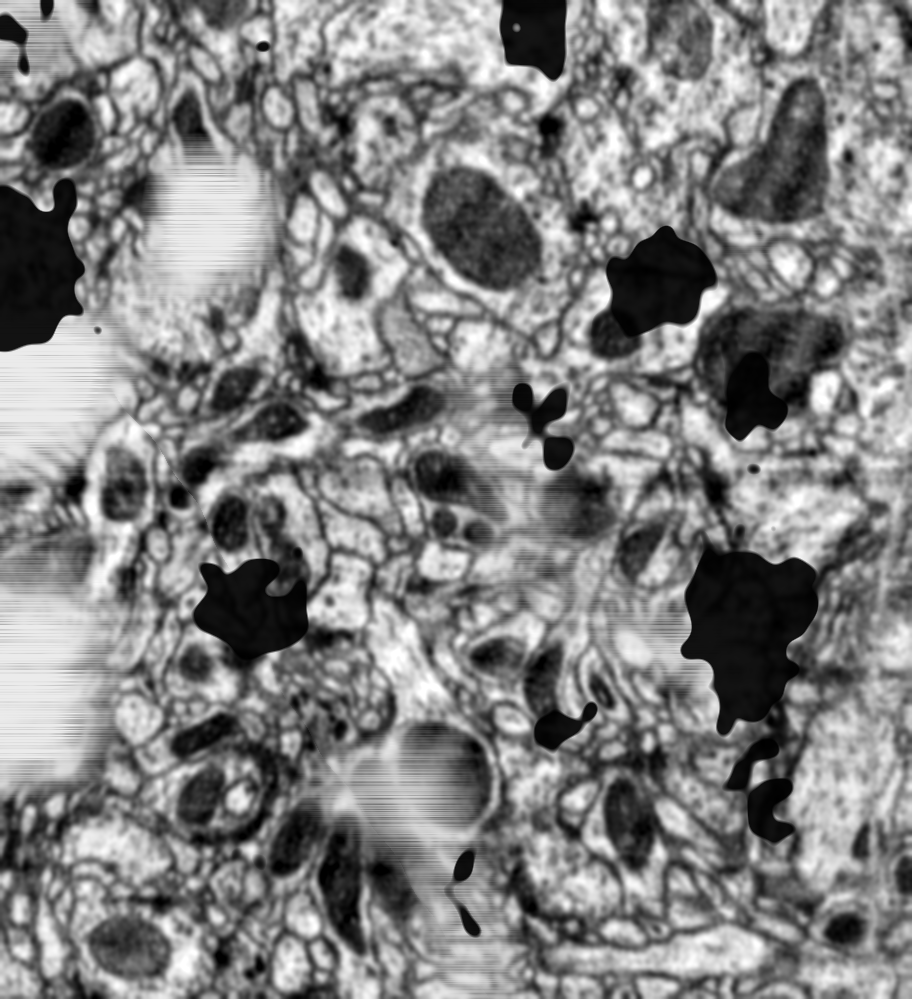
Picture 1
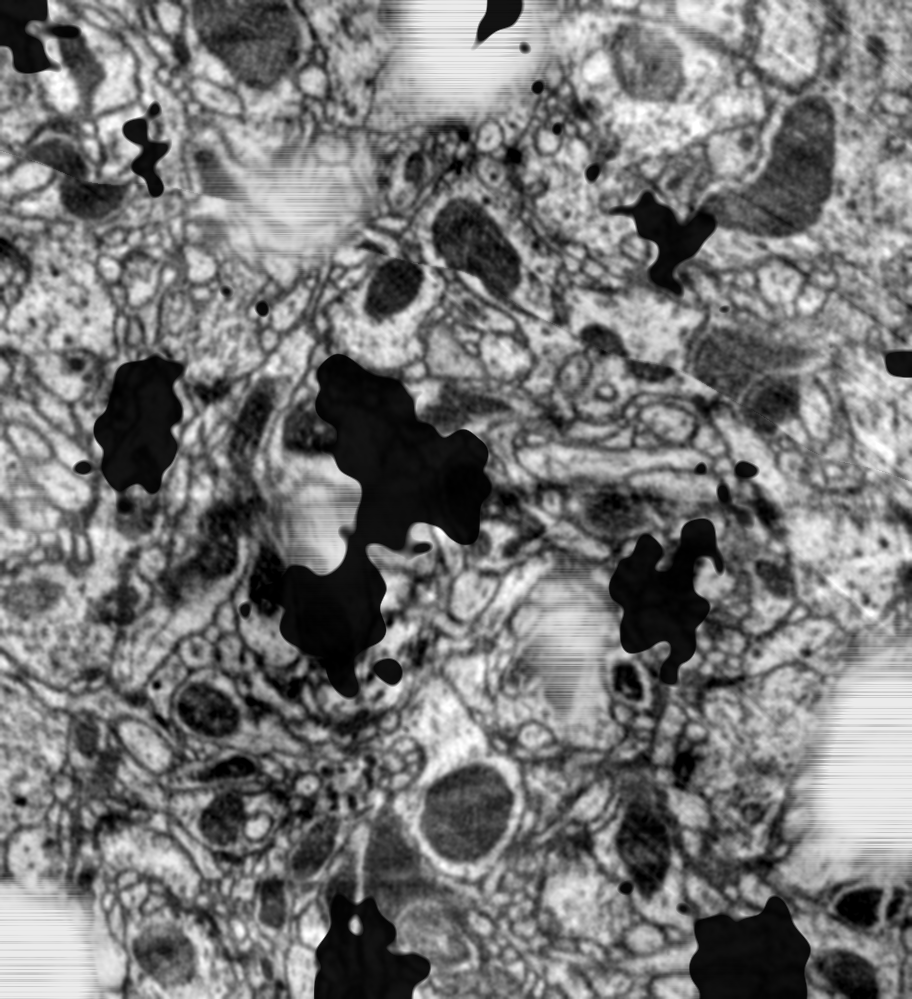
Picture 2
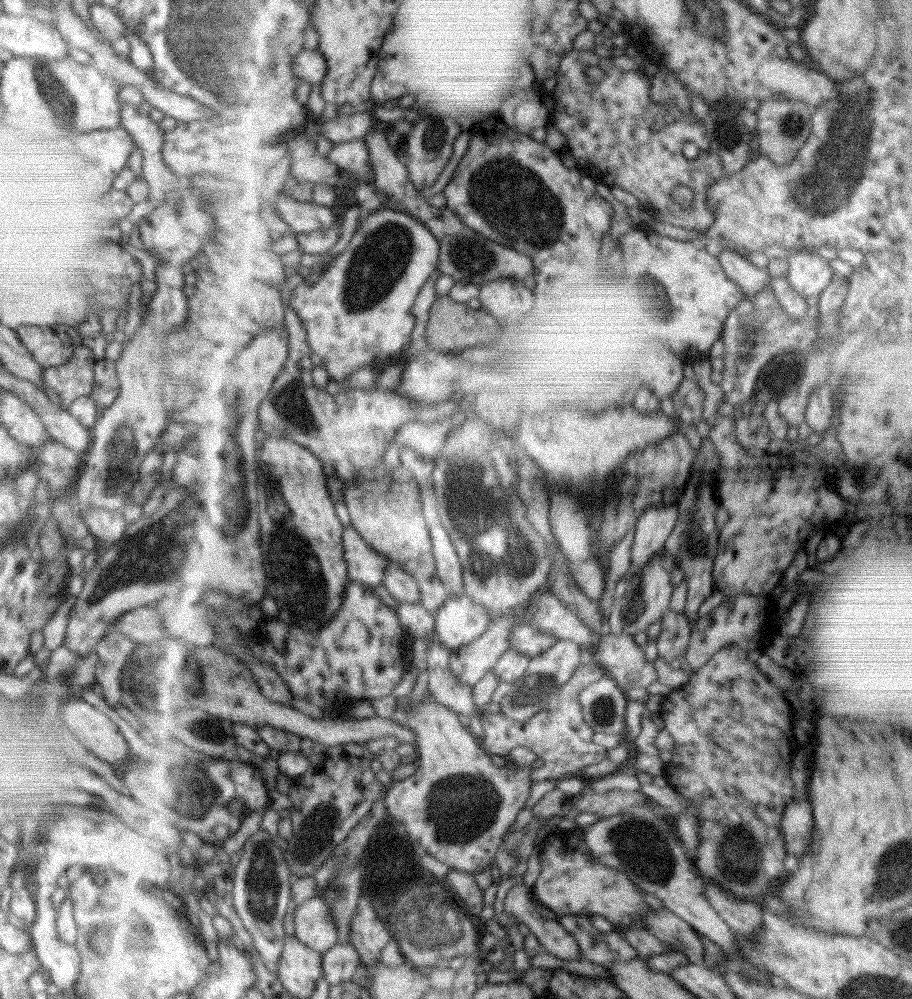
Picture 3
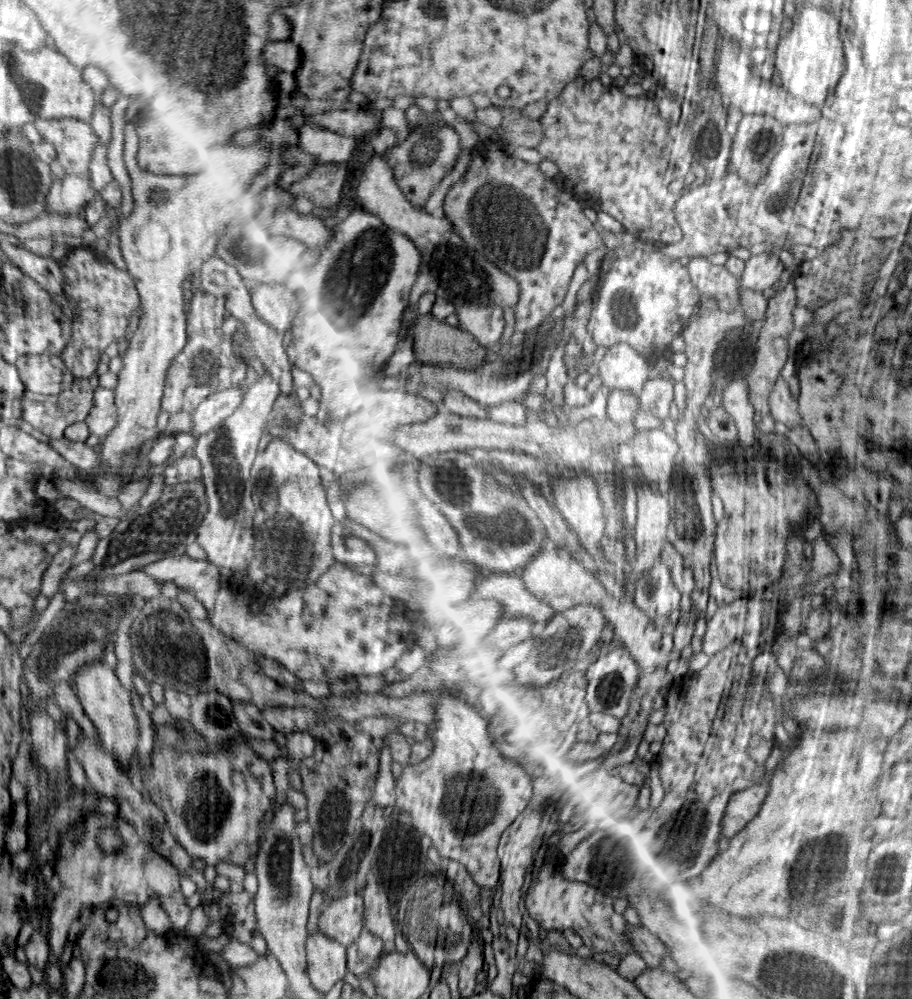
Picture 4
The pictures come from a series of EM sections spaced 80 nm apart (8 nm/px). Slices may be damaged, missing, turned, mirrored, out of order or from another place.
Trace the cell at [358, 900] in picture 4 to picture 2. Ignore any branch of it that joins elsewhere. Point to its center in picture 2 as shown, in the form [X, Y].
[312, 927]

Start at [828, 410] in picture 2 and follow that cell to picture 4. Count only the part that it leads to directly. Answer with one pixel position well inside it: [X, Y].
[782, 406]

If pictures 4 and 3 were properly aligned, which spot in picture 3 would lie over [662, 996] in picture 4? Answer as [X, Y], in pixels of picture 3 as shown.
[713, 993]

